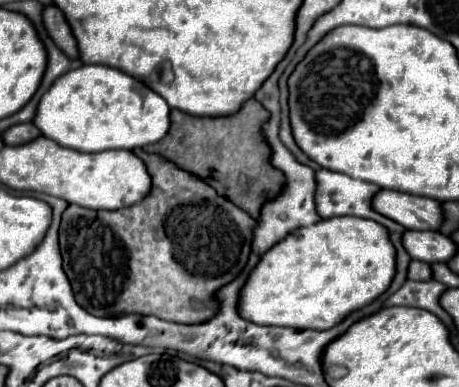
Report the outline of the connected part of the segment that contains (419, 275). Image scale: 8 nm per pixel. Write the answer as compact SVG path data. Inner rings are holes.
M412 261L408 269L408 279L414 281L430 281L432 279L432 267L422 261Z

